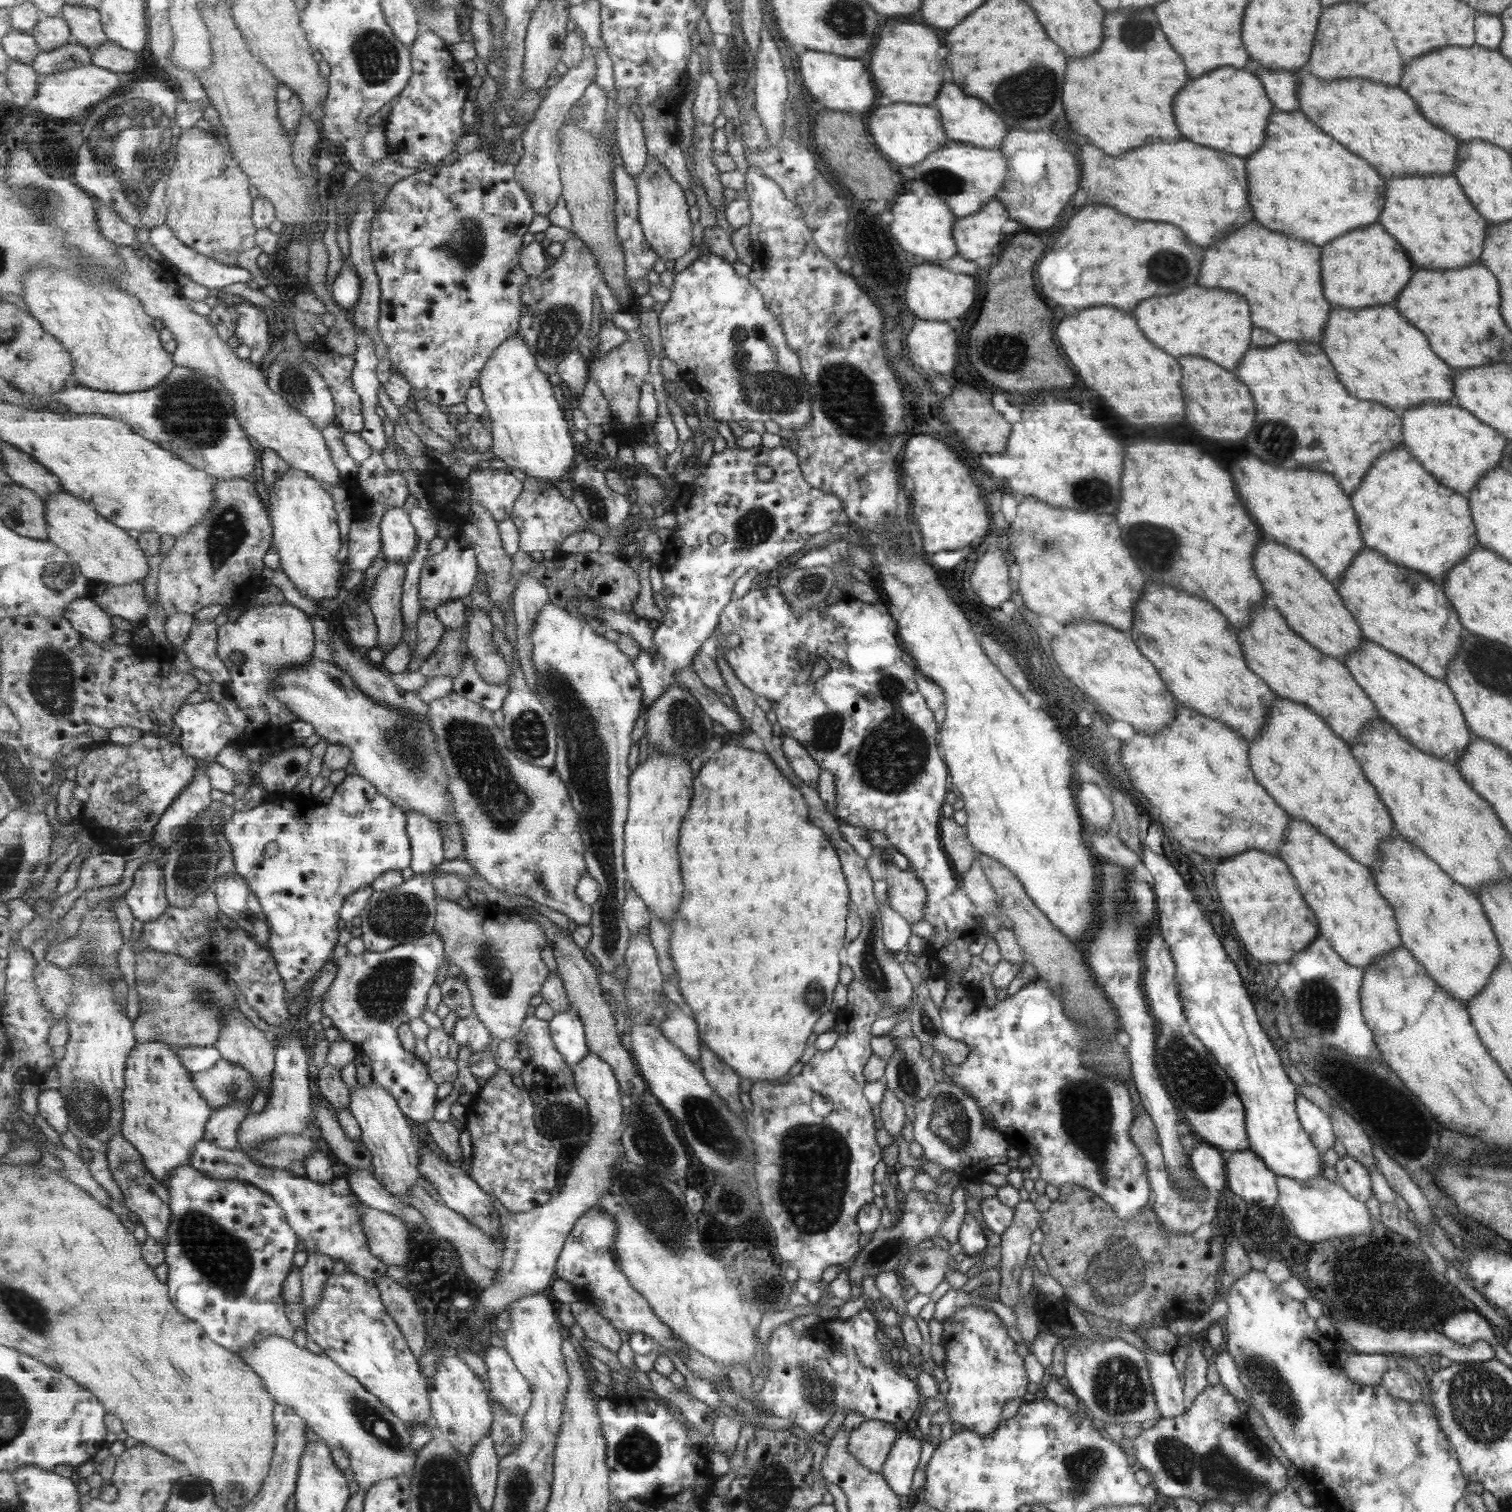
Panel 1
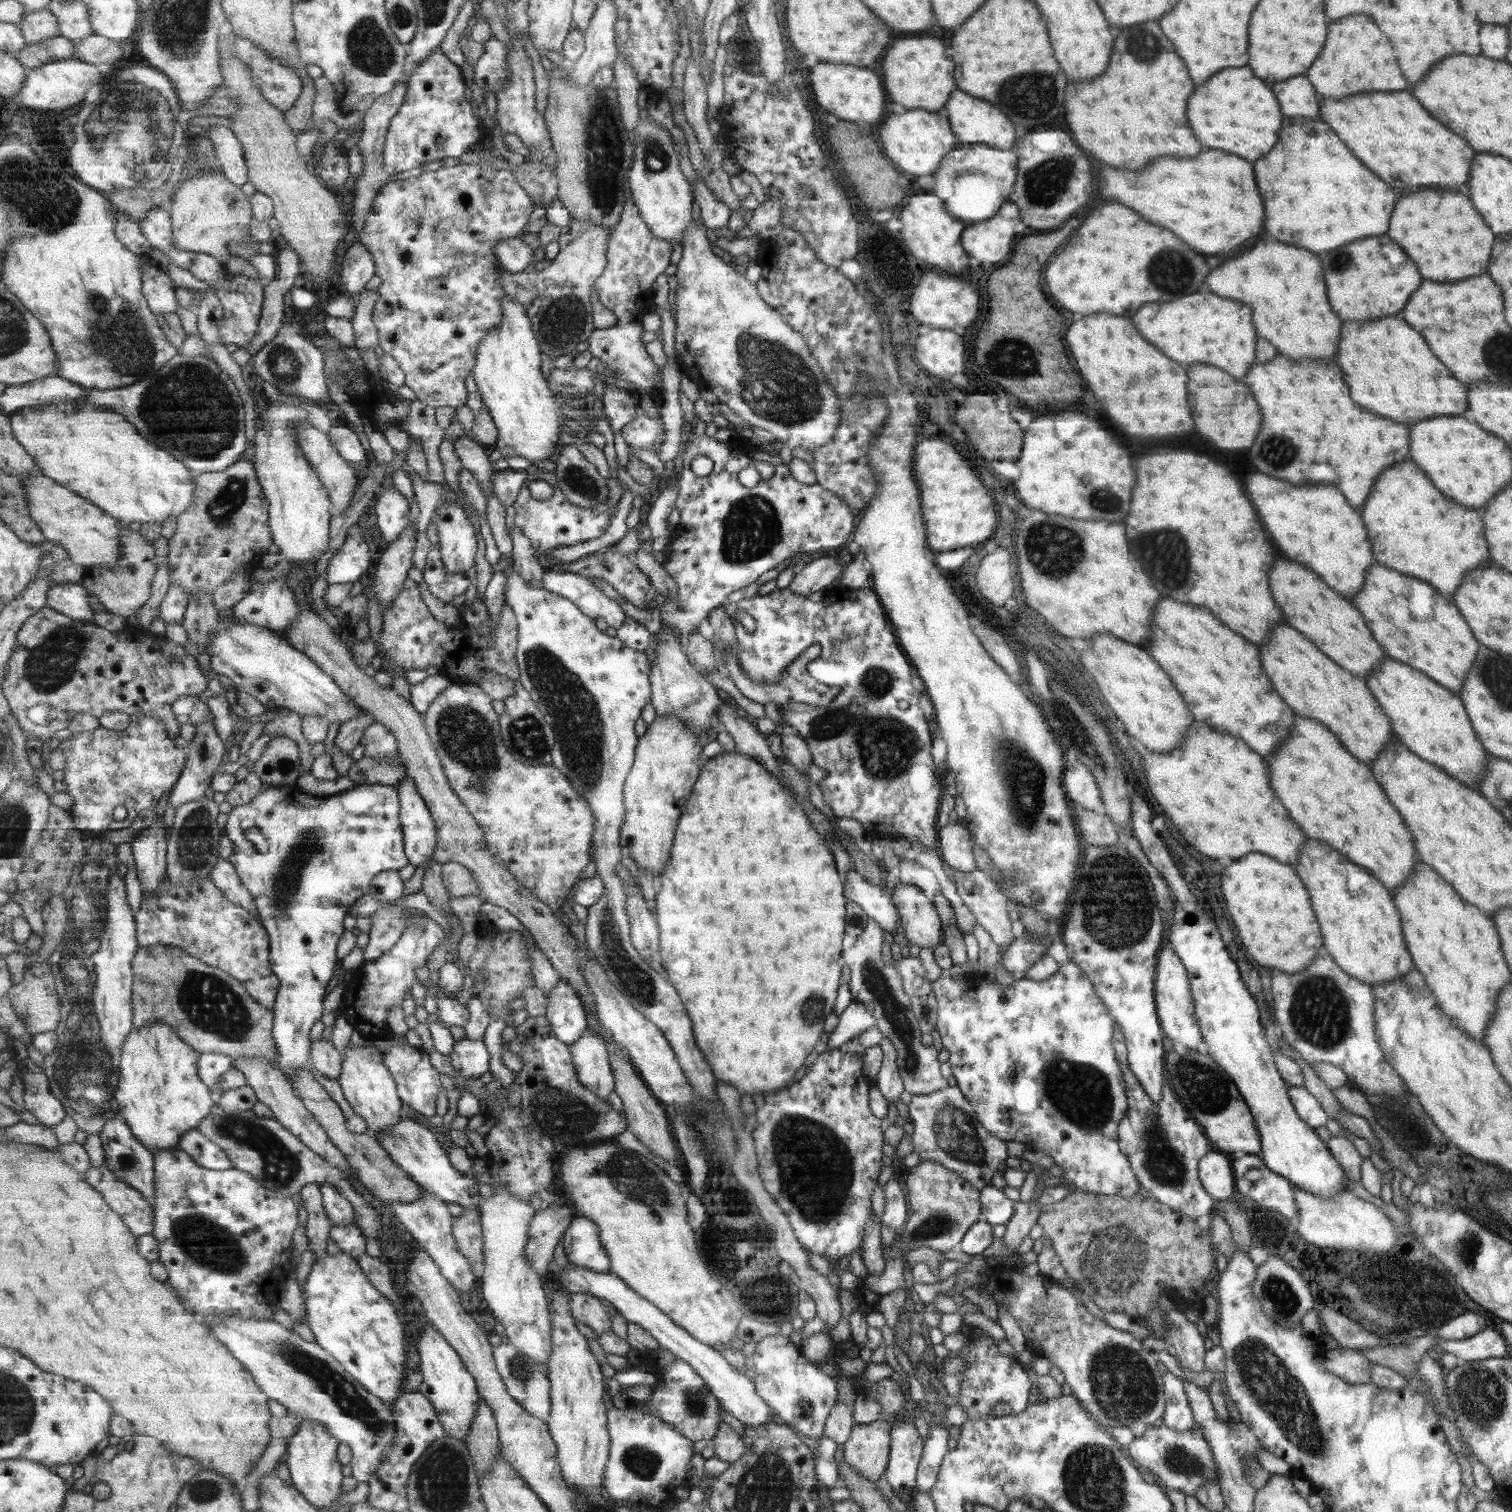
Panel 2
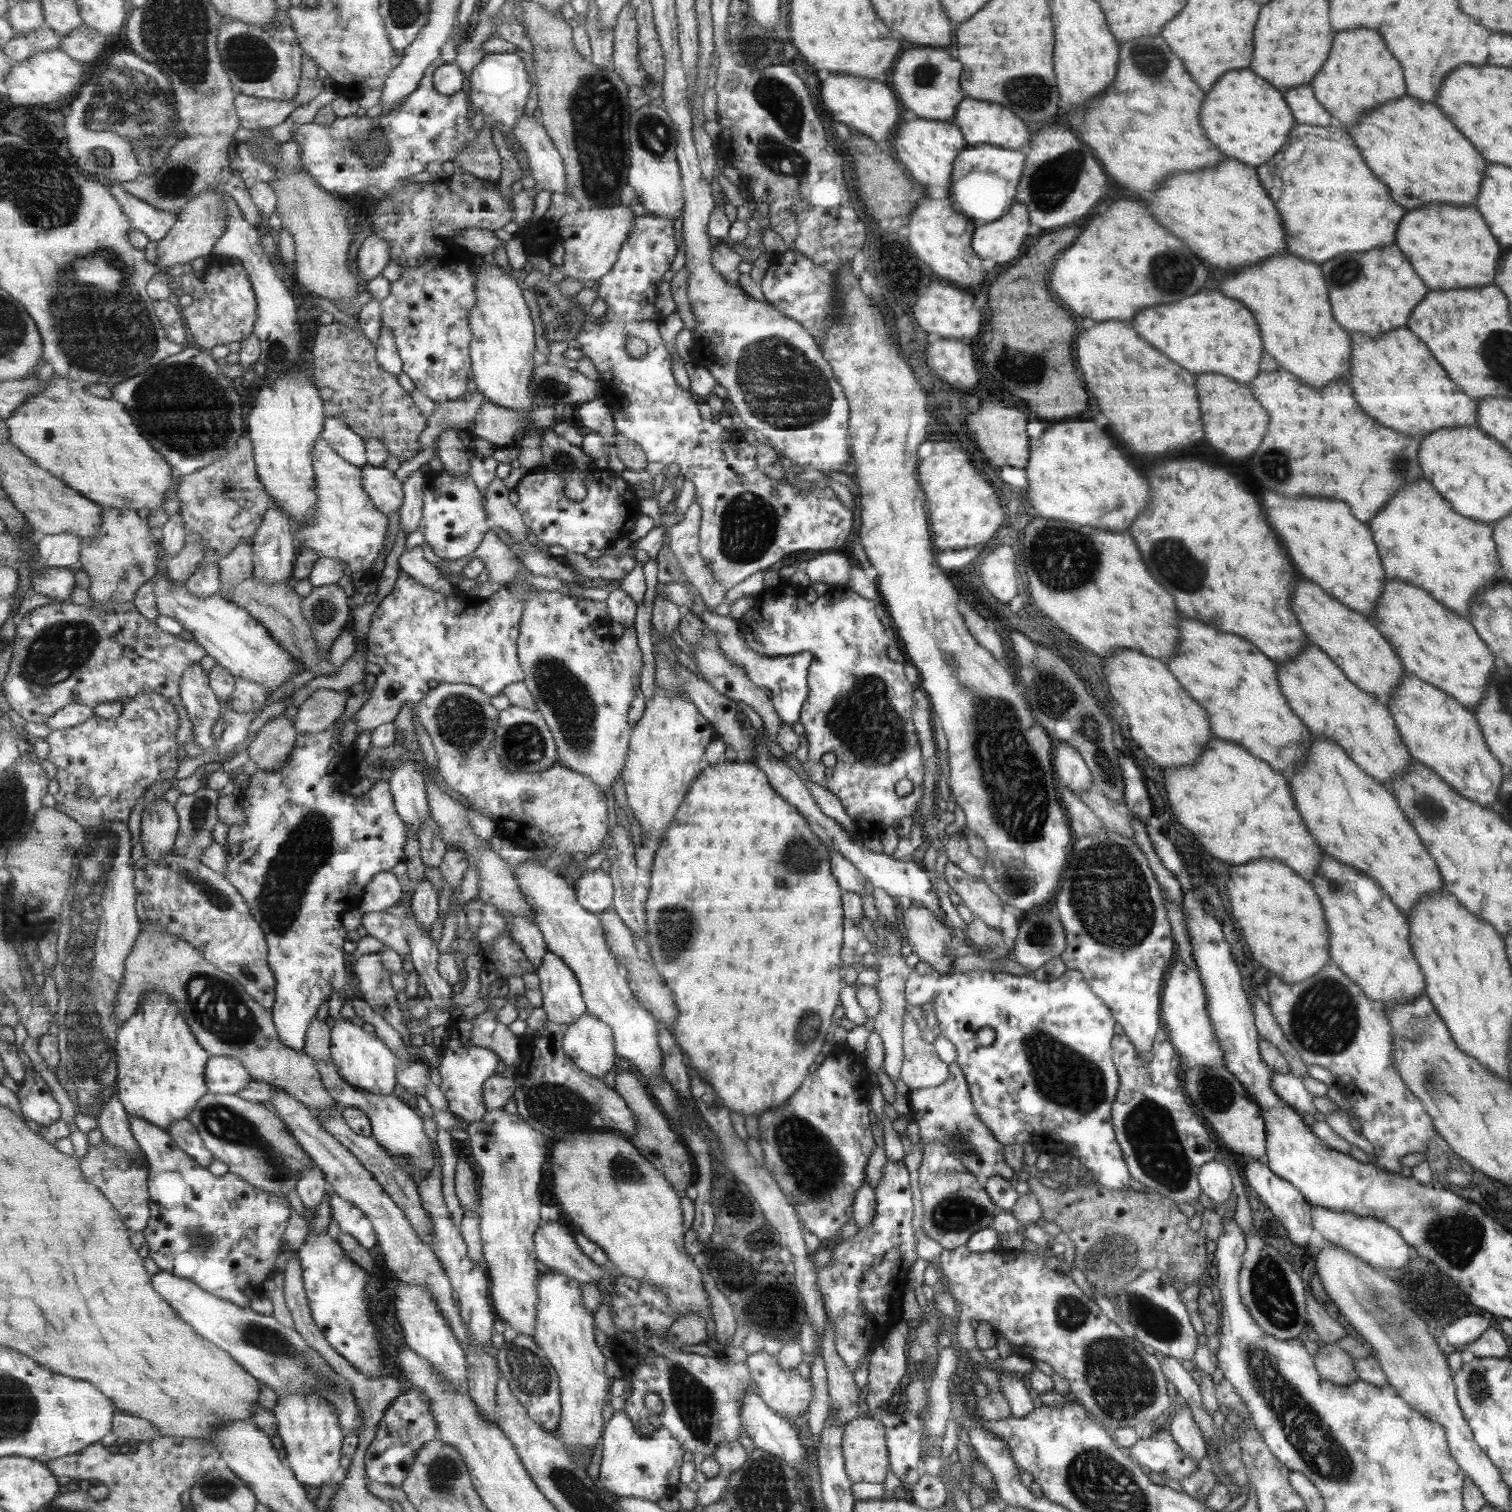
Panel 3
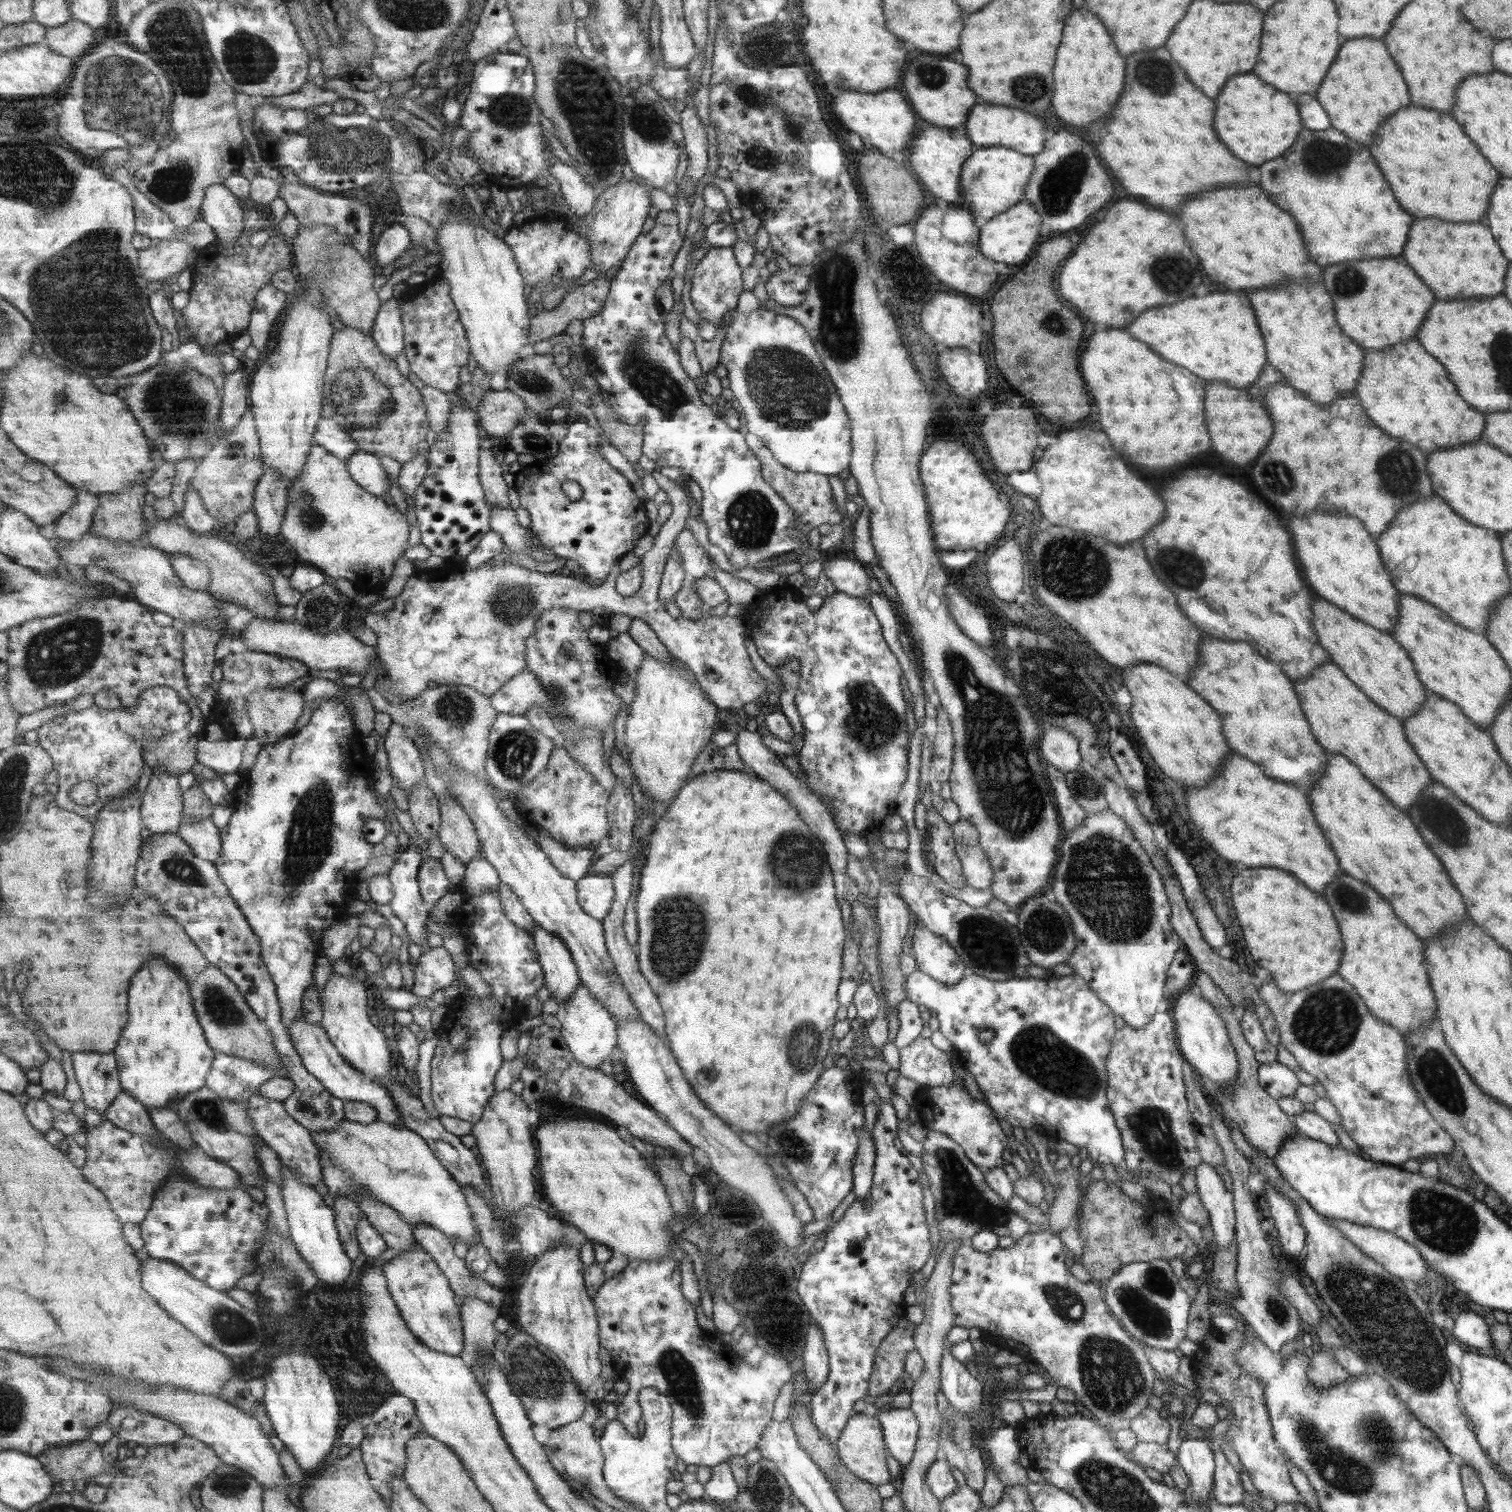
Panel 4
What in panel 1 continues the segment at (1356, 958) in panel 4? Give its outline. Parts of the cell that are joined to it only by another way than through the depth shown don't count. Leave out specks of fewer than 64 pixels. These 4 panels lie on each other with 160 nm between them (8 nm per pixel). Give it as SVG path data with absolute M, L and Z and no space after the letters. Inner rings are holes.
M1289 820L1289 828L1285 830L1278 850L1279 857L1289 864L1289 872L1297 876L1301 894L1309 900L1309 908L1315 912L1319 934L1329 936L1331 947L1346 963L1364 968L1373 959L1380 959L1400 946L1399 925L1395 924L1392 907L1377 890L1371 869L1354 861L1329 840L1329 837L1317 834L1307 822Z

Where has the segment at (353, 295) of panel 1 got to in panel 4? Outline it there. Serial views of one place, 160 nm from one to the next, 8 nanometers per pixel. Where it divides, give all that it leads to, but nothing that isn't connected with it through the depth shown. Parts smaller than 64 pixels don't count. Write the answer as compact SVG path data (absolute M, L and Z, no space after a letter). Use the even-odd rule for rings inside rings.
M398 221L387 228L379 237L373 252L378 266L383 269L412 248L411 233Z

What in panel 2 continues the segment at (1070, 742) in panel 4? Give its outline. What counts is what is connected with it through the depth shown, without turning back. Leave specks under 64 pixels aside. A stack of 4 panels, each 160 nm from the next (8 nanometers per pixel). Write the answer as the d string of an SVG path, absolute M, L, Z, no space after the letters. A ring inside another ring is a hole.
M1066 762L1064 785L1065 792L1068 792L1068 797L1075 806L1095 811L1097 806L1102 804L1100 790L1083 763Z

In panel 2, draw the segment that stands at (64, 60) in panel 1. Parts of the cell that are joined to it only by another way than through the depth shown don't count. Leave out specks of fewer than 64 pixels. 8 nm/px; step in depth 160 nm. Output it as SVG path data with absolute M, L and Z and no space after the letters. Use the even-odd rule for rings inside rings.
M60 34L41 42L28 44L25 50L16 55L25 68L39 69L53 61L76 58L76 47L77 42Z

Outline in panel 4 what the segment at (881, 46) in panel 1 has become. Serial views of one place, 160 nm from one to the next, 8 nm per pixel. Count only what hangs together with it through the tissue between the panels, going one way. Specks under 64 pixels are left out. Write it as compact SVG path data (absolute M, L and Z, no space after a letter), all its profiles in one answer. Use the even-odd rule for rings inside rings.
M921 54L910 60L909 66L901 75L900 90L905 91L913 112L933 127L945 126L955 129L968 119L968 112L975 104L975 94L967 88L967 68L961 64L955 64L951 60L945 60L941 56Z

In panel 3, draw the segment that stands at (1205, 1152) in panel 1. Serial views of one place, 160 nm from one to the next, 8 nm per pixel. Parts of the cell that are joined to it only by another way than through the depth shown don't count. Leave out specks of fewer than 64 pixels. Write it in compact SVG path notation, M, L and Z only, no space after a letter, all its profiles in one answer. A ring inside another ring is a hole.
M1222 1159L1209 1161L1200 1167L1199 1186L1201 1192L1216 1204L1214 1210L1229 1198L1229 1194L1232 1193L1231 1176Z

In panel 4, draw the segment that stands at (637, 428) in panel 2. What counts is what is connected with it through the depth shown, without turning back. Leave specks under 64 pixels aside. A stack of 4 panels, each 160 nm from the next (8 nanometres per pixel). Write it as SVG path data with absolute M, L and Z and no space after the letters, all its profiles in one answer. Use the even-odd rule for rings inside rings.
M675 209L666 211L667 212L661 212L656 217L654 227L650 231L643 233L636 240L629 254L624 258L620 271L612 278L612 287L604 309L597 316L583 321L584 329L582 332L581 346L585 349L585 353L587 354L590 374L592 374L601 385L602 392L600 395L609 406L613 407L613 411L619 414L619 421L629 425L643 426L645 432L644 455L660 467L669 466L678 468L683 475L687 476L689 481L692 480L697 483L697 487L699 487L702 493L702 499L699 504L699 508L702 512L700 516L707 528L707 538L709 542L725 553L725 557L727 557L732 568L740 569L743 568L743 566L757 566L759 562L765 559L779 556L779 554L785 554L787 552L791 553L791 550L801 547L802 542L798 539L798 532L792 529L792 524L796 524L796 522L792 522L792 520L796 520L796 518L792 516L791 509L787 507L785 501L777 496L771 486L768 486L761 480L759 462L755 460L755 456L751 454L751 452L747 450L747 446L743 444L743 436L739 434L739 431L735 432L735 430L729 430L729 428L725 426L723 420L719 420L719 418L713 416L713 412L709 410L709 406L701 404L699 392L697 392L699 383L696 379L689 378L689 374L683 370L683 366L681 366L681 356L679 356L673 343L666 335L666 316L663 314L663 308L661 308L660 302L658 301L657 291L665 284L665 280L671 278L674 274L673 263L675 262L675 258L677 258L677 253L683 246L688 244L688 240L681 236L681 232L679 232L679 216L677 216Z

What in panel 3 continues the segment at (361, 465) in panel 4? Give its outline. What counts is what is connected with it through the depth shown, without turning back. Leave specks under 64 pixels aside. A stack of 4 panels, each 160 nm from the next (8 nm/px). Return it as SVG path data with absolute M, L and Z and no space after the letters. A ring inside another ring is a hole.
M363 466L364 489L372 502L383 514L391 517L394 512L400 512L404 503L403 483L396 474L384 466Z

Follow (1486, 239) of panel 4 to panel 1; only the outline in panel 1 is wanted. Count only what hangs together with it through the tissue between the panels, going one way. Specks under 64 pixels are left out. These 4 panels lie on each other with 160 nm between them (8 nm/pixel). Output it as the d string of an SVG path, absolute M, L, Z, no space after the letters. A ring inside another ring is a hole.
M1407 176L1407 178L1391 178L1385 182L1385 208L1381 211L1379 224L1385 224L1397 240L1401 240L1401 246L1409 256L1413 256L1413 264L1417 268L1433 268L1433 270L1453 270L1467 264L1473 264L1479 260L1481 244L1485 238L1485 222L1483 218L1473 210L1473 206L1463 196L1464 189L1453 176L1429 176L1427 180L1423 176Z

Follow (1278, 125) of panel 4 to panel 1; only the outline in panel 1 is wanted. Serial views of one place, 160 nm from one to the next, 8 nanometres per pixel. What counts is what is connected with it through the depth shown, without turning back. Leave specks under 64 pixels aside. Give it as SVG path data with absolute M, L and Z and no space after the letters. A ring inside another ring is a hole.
M1217 68L1205 76L1189 80L1189 84L1173 96L1173 116L1177 116L1177 128L1181 128L1185 140L1241 158L1259 150L1269 112L1271 102L1259 80L1253 74L1235 68Z

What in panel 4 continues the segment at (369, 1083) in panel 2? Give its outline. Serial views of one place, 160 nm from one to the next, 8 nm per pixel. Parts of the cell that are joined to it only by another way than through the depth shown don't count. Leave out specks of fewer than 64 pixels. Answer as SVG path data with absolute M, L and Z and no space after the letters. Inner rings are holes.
M359 972L355 974L357 975L355 979L351 979L341 977L338 973L331 973L321 995L324 1006L324 1019L321 1026L329 1033L329 1039L337 1047L341 1056L344 1056L353 1068L360 1070L375 1081L382 1080L391 1072L393 1052L387 1042L390 1034L371 1024L370 1008L367 1007L368 989L363 986L361 974Z

